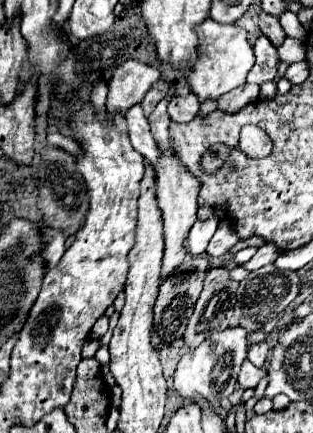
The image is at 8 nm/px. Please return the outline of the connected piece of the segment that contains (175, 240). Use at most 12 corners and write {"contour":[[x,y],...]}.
{"contour":[[161,155],[163,277],[181,265],[197,221],[199,181],[179,159]]}

